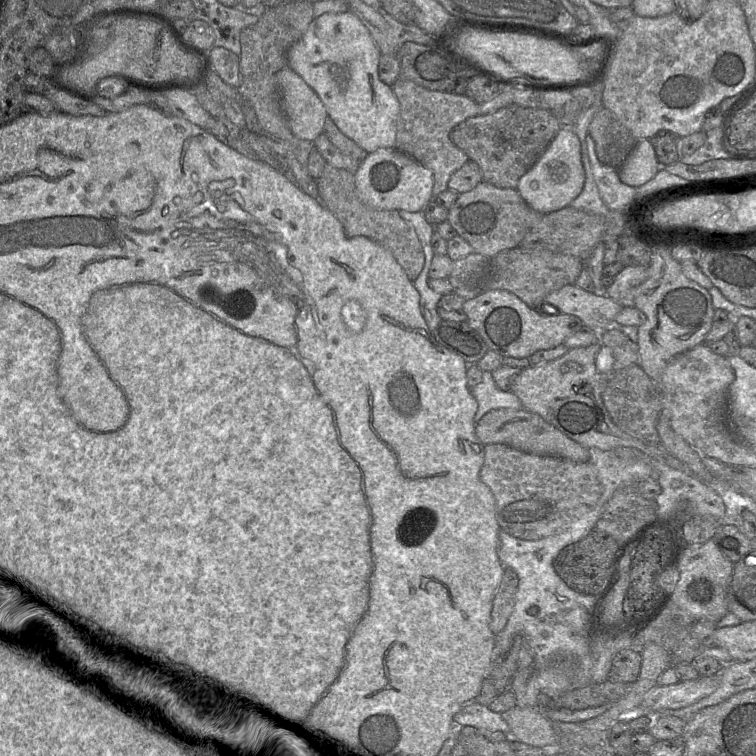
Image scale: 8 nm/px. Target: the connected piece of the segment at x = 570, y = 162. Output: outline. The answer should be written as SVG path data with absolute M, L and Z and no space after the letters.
M561 126L540 159L519 179L516 190L530 208L544 215L570 206L582 192L584 183L581 141L572 127Z

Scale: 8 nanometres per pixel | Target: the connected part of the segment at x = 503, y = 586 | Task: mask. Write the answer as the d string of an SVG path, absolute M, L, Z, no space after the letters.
M504 567L502 581L494 596L491 611L490 629L495 635L505 628L513 612L518 584L517 573L509 567Z

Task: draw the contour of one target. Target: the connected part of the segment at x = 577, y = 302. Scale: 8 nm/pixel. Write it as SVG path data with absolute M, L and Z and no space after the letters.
M574 284L565 285L549 293L543 300L546 306L555 307L560 313L578 317L586 327L598 332L598 343L601 336L611 326L623 306L605 294L595 294L581 289Z

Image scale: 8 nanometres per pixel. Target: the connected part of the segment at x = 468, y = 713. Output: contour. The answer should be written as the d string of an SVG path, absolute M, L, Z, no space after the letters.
M472 701L465 705L455 716L455 723L459 726L473 726L491 732L501 731L510 734L510 727L502 714L494 712L489 705Z

